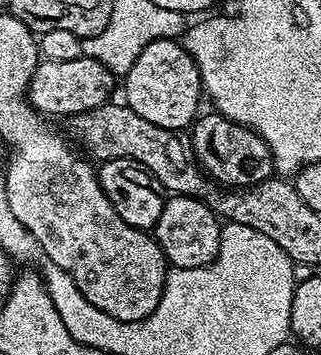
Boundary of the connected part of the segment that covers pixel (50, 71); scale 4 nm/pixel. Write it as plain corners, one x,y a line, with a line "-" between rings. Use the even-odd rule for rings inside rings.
81,57
77,60
61,60
60,62
43,60
35,67
31,85
27,87
27,97
30,98
32,106
44,116
52,116
51,114
70,116
102,106
112,97
111,89
114,86
116,89
116,75
97,59

